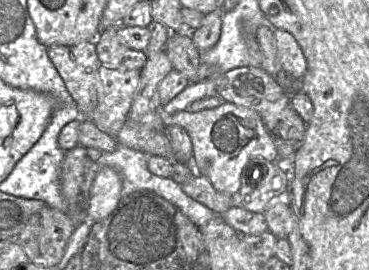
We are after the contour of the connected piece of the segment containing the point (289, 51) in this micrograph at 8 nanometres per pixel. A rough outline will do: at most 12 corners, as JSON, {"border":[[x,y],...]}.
{"border":[[273,28],[282,69],[302,79],[306,58],[292,34]]}

